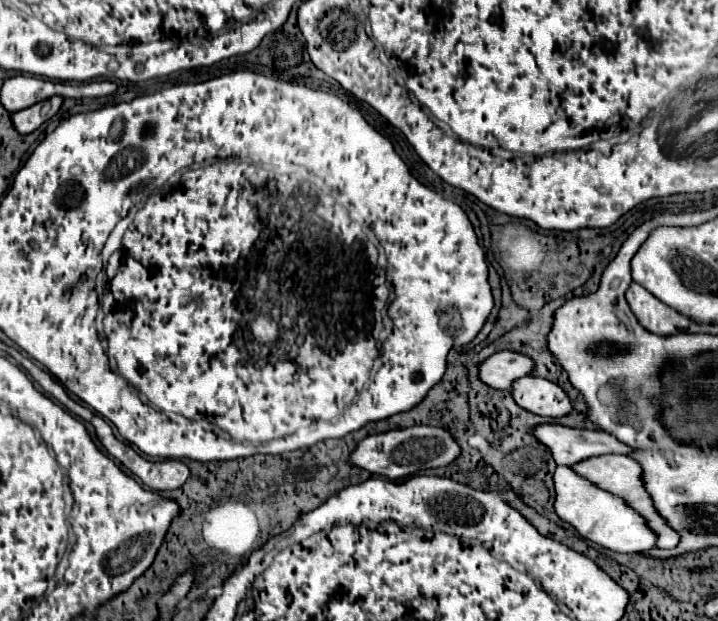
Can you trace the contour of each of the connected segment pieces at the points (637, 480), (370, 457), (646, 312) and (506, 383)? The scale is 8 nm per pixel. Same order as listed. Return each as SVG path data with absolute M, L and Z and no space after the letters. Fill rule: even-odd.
M603 454L603 456L595 456L595 458L585 458L583 462L571 466L571 470L575 470L579 476L587 478L595 486L599 486L601 490L607 490L607 492L611 492L611 494L627 500L627 504L633 510L639 510L643 514L643 518L647 518L647 526L651 526L651 530L655 530L655 536L659 538L657 548L675 548L677 546L679 534L675 530L671 530L665 524L665 520L655 512L653 502L649 500L649 494L645 492L643 482L641 482L641 466L635 460L631 462L631 458L619 456L619 454Z
M411 426L403 430L389 430L383 434L373 434L369 438L359 440L355 450L349 454L349 464L361 470L367 470L371 474L387 476L389 480L399 480L399 478L417 474L419 470L447 466L459 456L459 452L461 450L457 442L451 438L447 430L431 428L431 426Z
M631 282L627 290L627 302L639 322L657 334L673 334L679 330L687 332L699 332L699 322L691 322L691 318L679 314L677 310L671 310L671 306L659 302L649 290L639 286L637 282Z
M497 352L479 364L479 380L495 390L509 390L515 378L531 374L531 358L517 352Z

